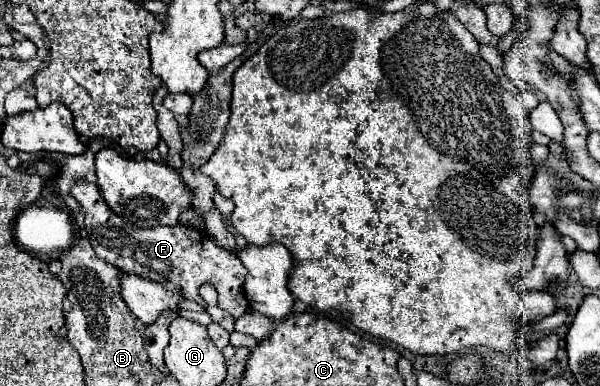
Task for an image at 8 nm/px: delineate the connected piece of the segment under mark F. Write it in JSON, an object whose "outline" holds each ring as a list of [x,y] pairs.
{"outline":[[[76,180],[74,190],[70,190],[70,196],[74,196],[76,202],[84,208],[86,212],[84,226],[88,230],[92,248],[104,262],[116,266],[122,272],[136,274],[142,278],[158,282],[170,280],[182,290],[184,298],[198,302],[202,308],[206,308],[206,302],[198,294],[198,288],[202,284],[212,284],[218,292],[218,308],[230,312],[234,320],[238,320],[248,310],[248,300],[242,292],[242,284],[248,274],[246,266],[240,262],[236,254],[220,248],[214,240],[210,240],[206,232],[198,232],[182,224],[138,228],[130,222],[124,222],[104,204],[96,184],[88,180]]]}

